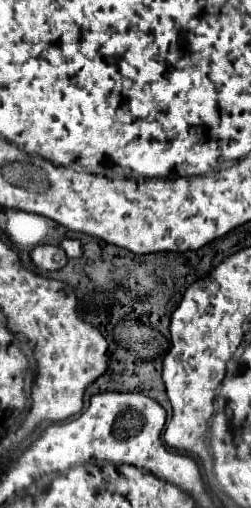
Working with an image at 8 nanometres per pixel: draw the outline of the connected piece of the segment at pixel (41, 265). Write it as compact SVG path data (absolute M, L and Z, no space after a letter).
M48 244L36 246L36 248L30 252L30 260L32 260L32 264L34 264L38 270L46 270L46 272L60 270L60 268L64 268L64 264L68 262L66 254L62 254L62 250L60 250L58 246L48 246Z

